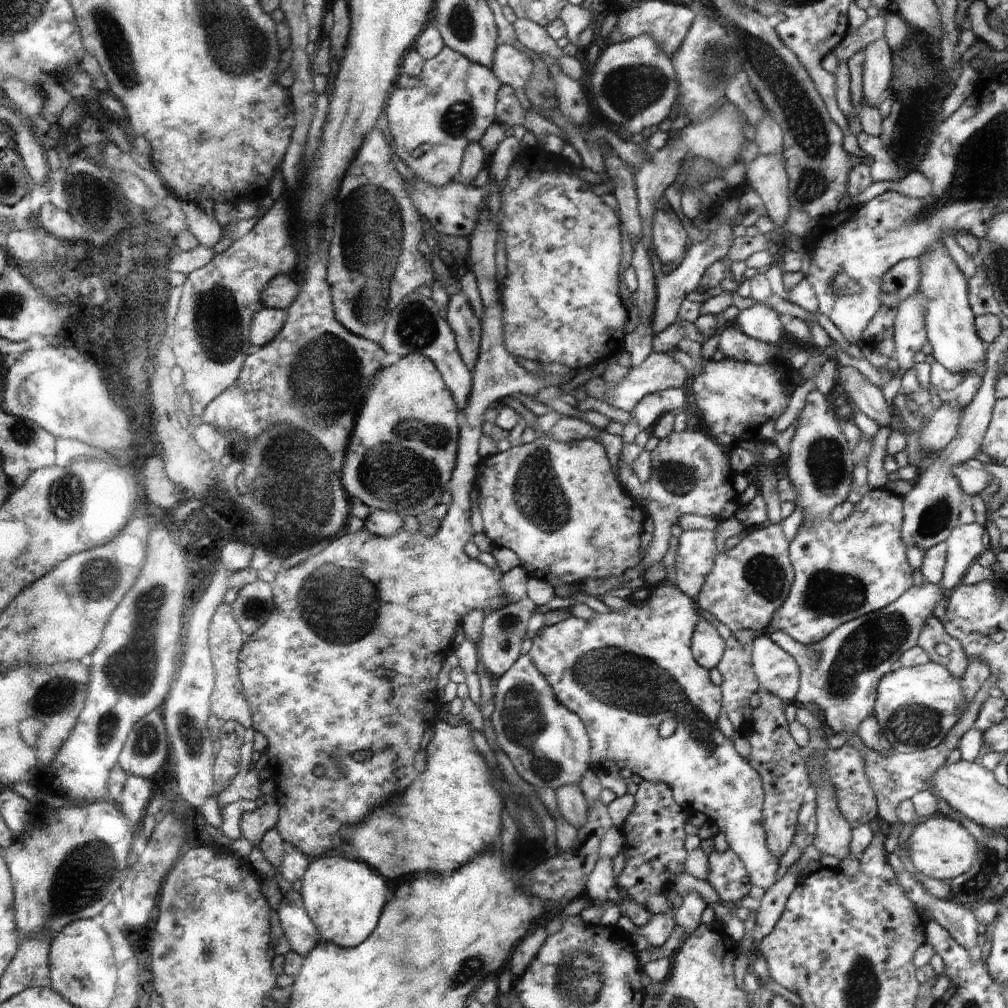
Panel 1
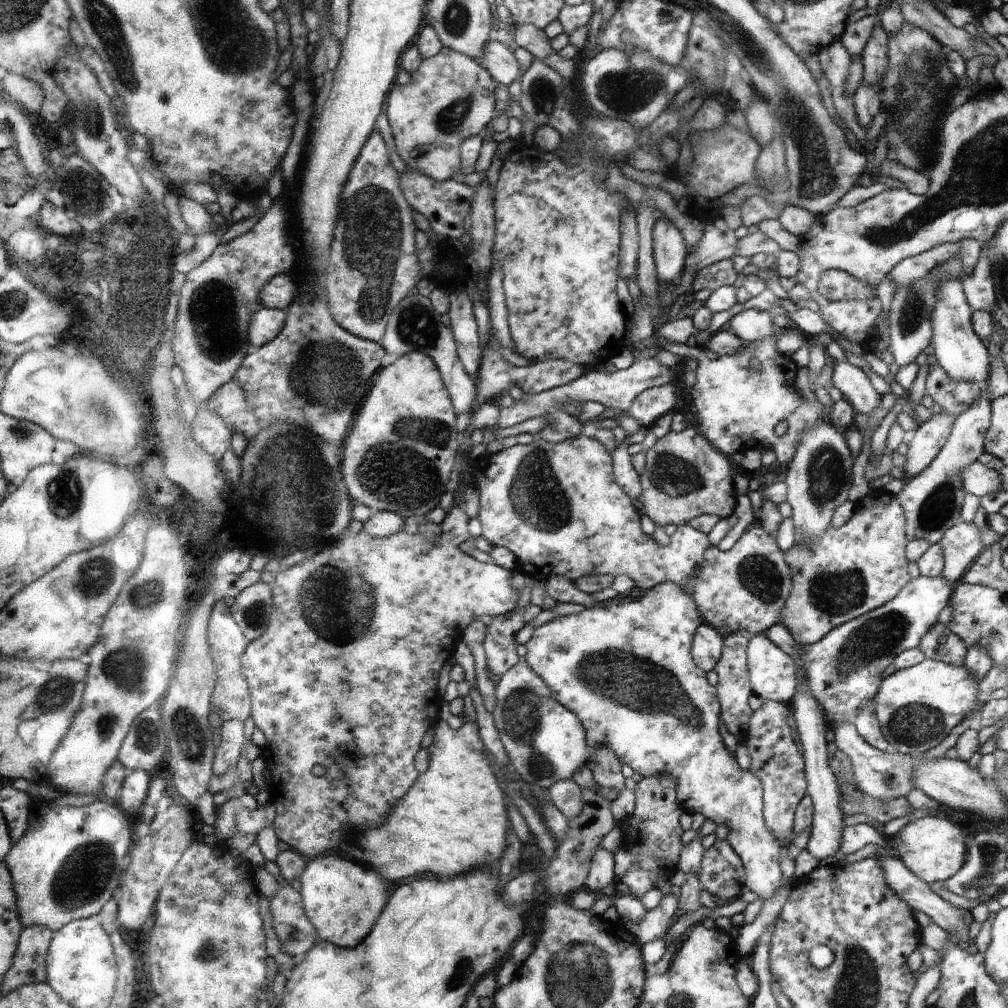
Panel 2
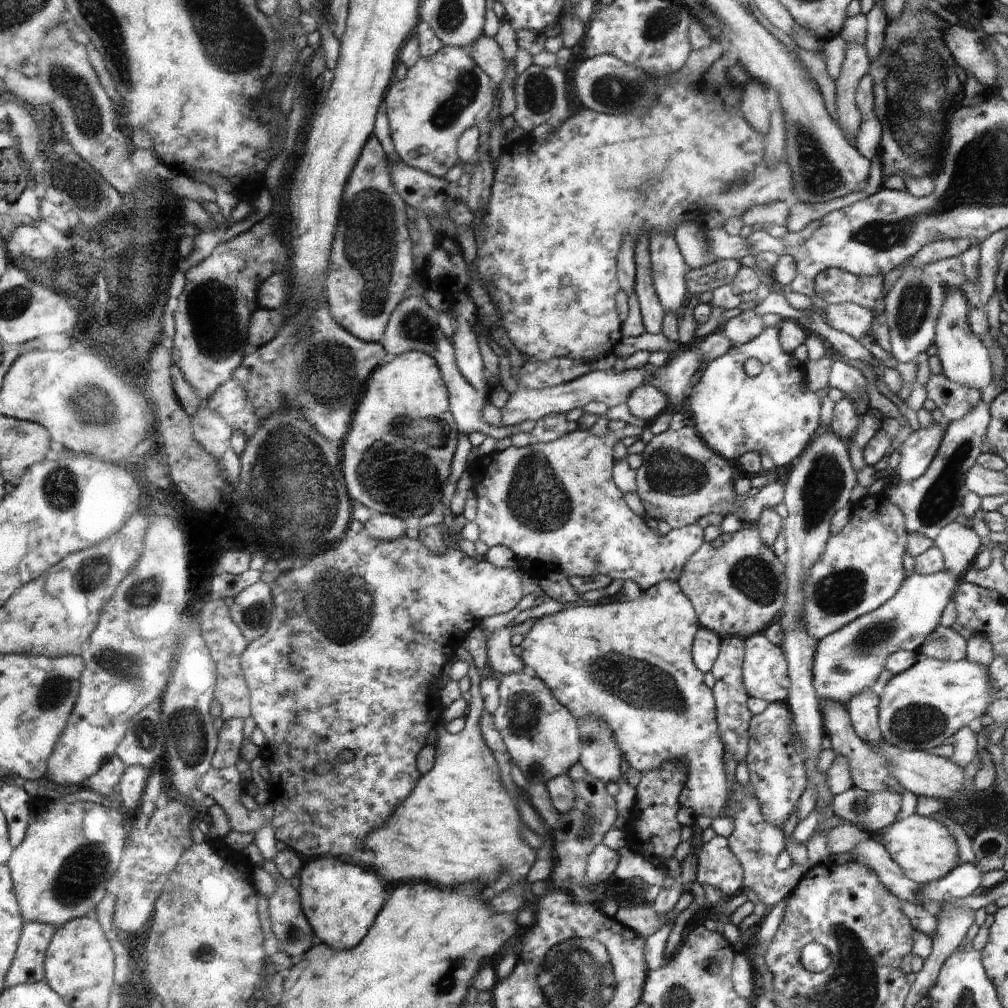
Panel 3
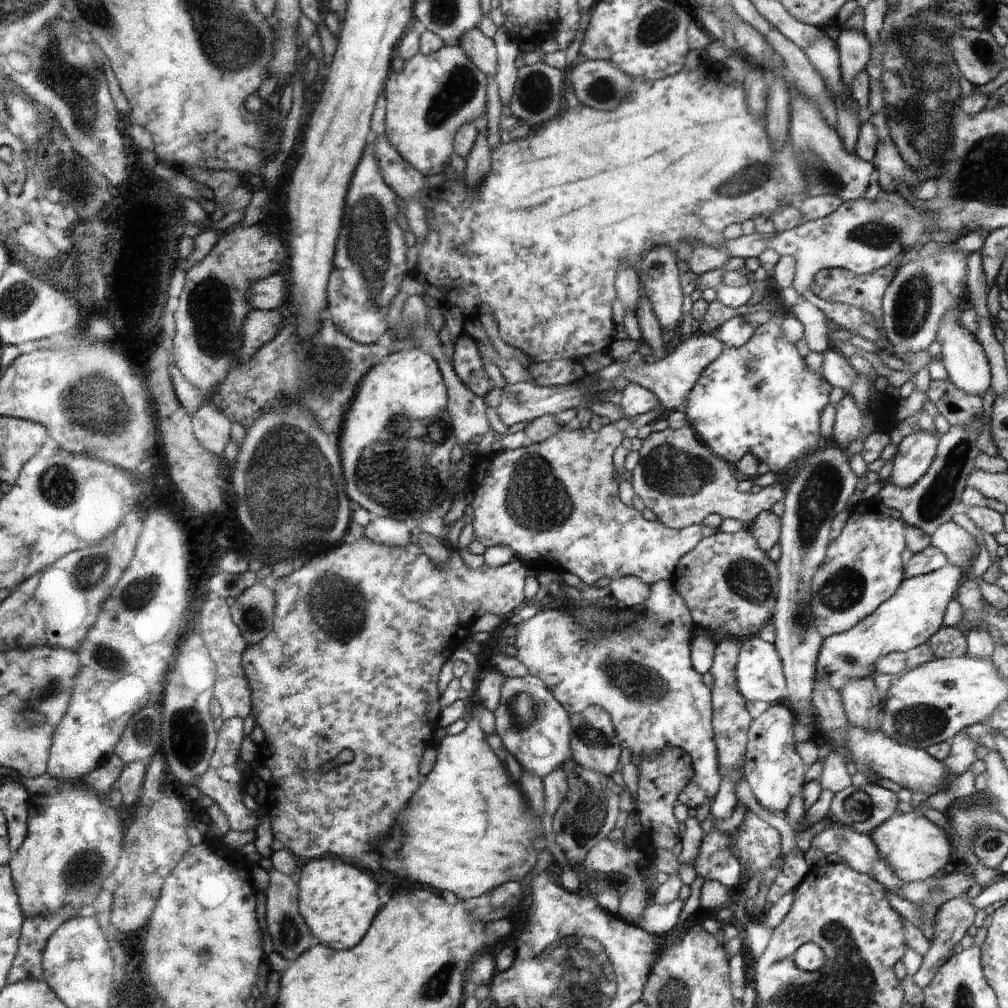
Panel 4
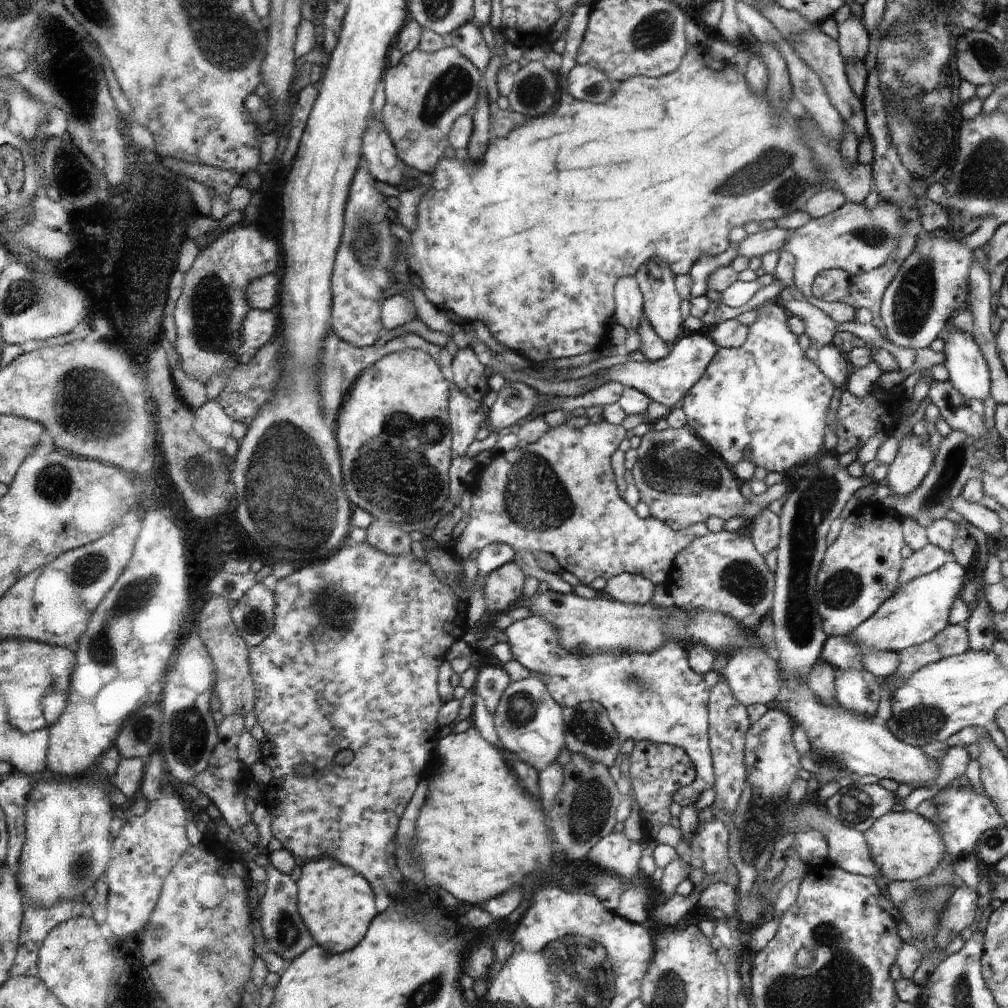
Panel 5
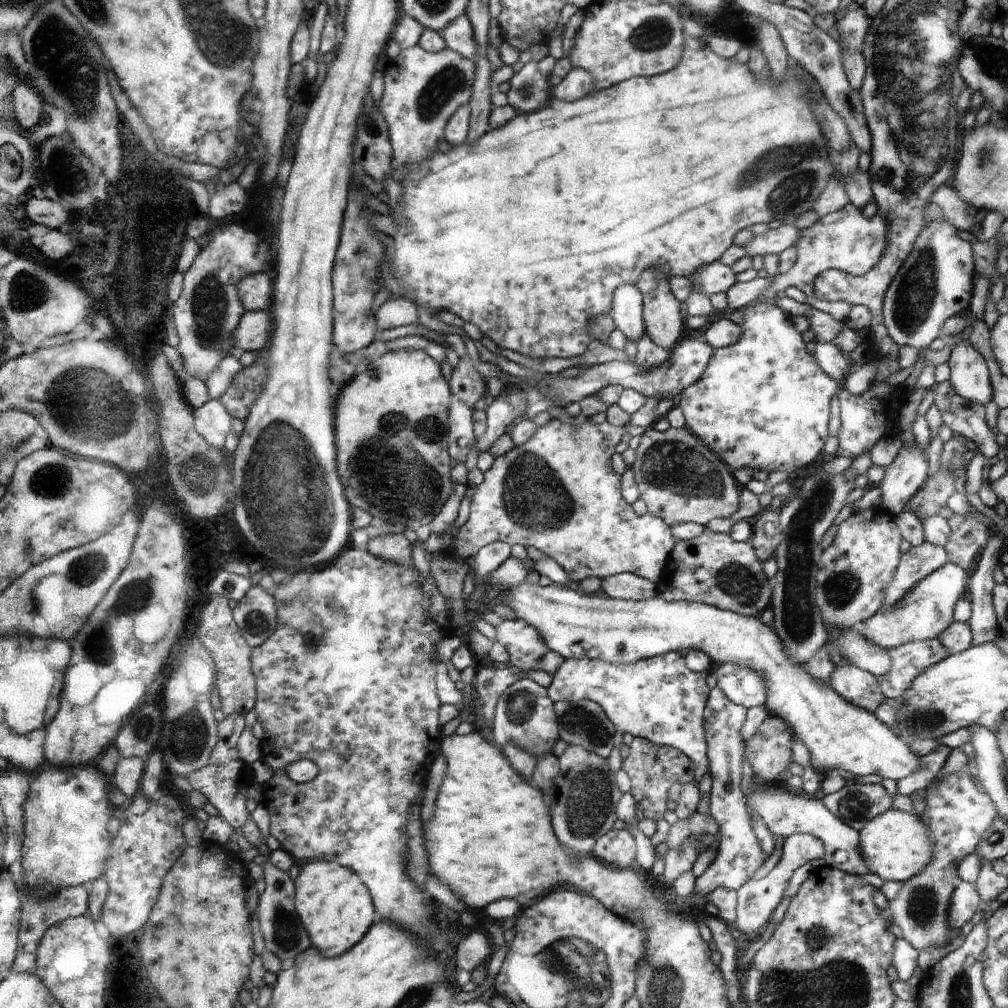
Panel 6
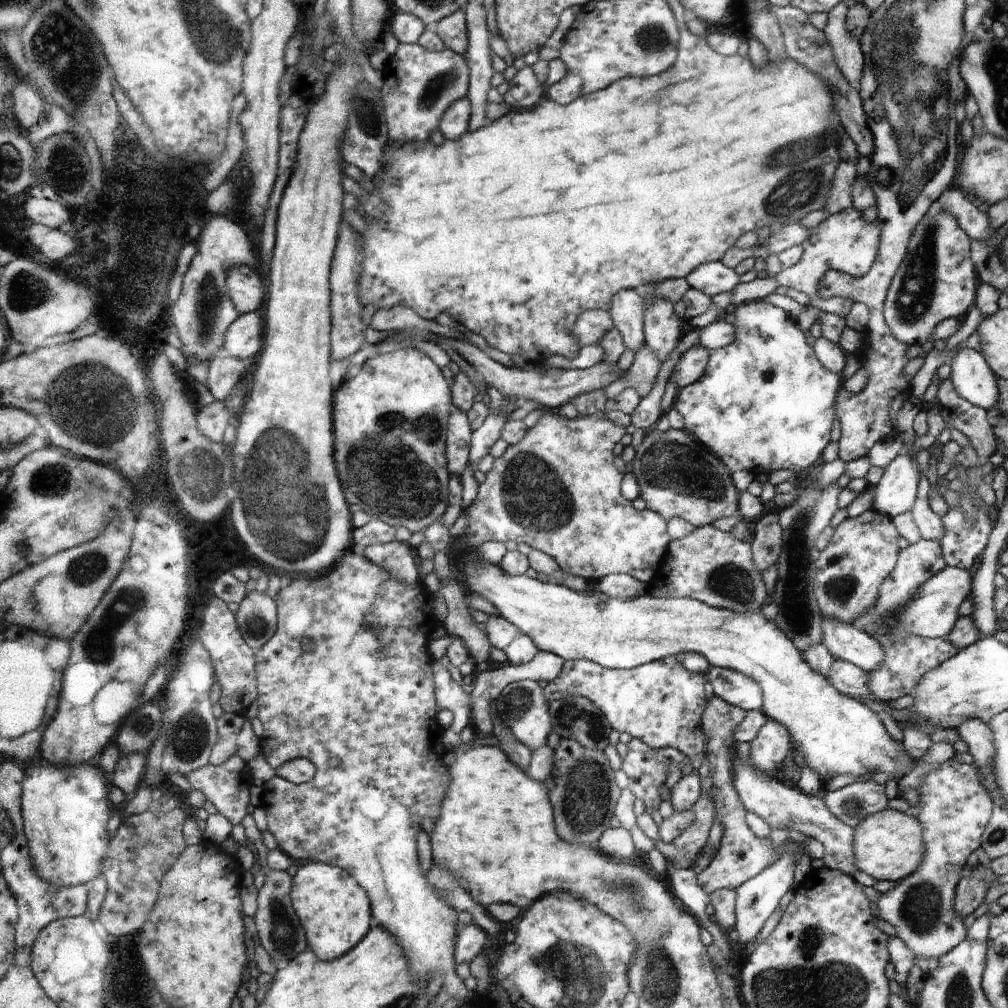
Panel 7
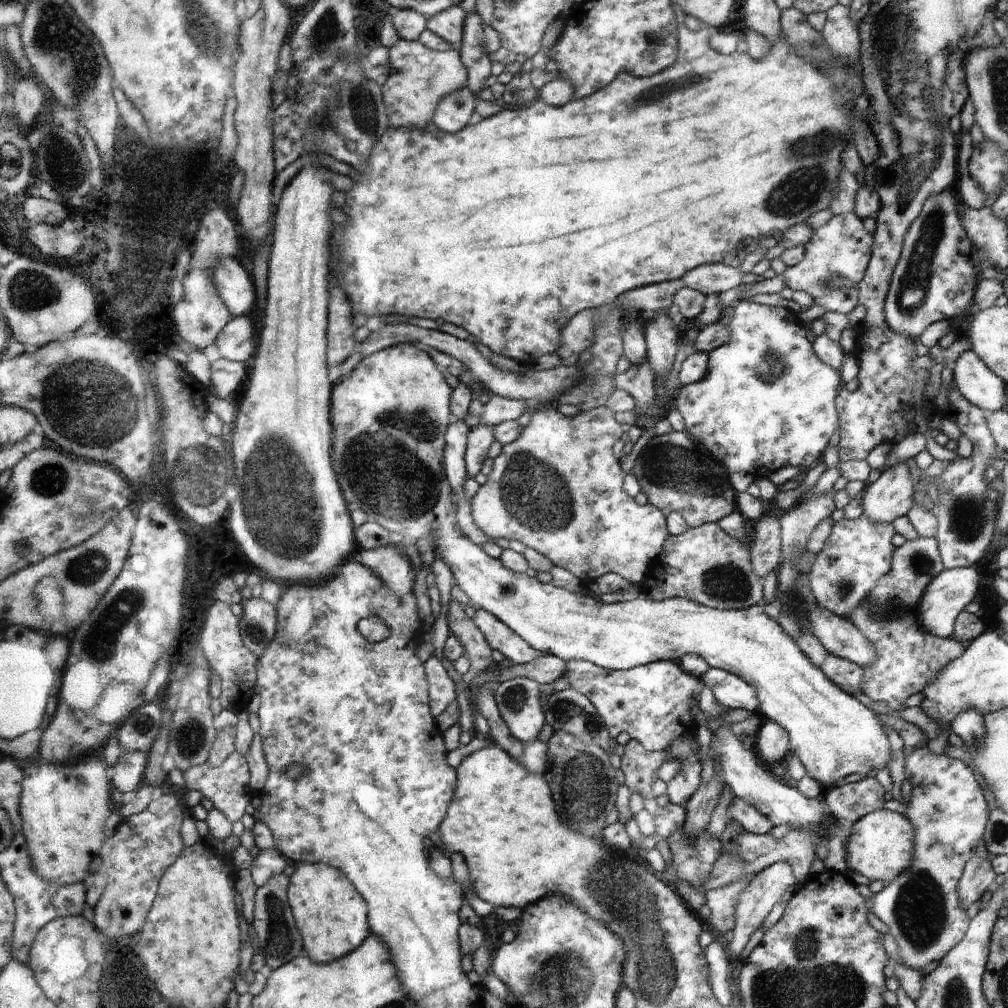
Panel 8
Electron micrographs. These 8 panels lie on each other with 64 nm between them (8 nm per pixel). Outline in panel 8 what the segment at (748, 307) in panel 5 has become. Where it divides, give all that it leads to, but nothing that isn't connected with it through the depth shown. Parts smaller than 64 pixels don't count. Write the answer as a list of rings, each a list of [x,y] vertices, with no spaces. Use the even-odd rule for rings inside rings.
[[[854,211],[844,215],[834,215],[825,225],[814,230],[813,237],[805,244],[804,258],[798,264],[787,267],[782,272],[784,282],[793,291],[802,290],[802,292],[810,294],[818,306],[824,306],[830,312],[847,315],[856,307],[856,304],[859,304],[856,286],[852,286],[852,288],[848,288],[847,286],[852,282],[854,284],[860,282],[860,280],[863,280],[863,276],[867,274],[868,263],[871,262],[872,247],[874,244],[874,232],[869,232],[864,228],[863,219]],[[834,276],[838,277],[839,280],[844,279],[847,282],[847,286],[834,288],[834,284],[832,284]]]

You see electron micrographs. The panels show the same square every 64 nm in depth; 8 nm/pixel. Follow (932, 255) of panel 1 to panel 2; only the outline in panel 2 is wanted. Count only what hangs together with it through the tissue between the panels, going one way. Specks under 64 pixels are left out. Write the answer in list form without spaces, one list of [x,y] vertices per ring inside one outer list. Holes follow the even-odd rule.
[[[948,278],[942,280],[936,294],[936,307],[932,310],[932,348],[937,364],[954,380],[972,380],[981,388],[990,374],[990,356],[978,334],[974,332],[974,317],[966,302],[967,294],[962,292],[962,280]]]

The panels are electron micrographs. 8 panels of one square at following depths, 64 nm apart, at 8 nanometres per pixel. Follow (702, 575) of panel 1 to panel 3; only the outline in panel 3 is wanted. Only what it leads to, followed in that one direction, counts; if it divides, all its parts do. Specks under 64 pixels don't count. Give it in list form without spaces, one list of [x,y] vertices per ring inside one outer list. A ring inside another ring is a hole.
[[[576,429],[554,442],[534,443],[532,445],[516,447],[511,446],[503,450],[497,451],[491,455],[480,456],[472,463],[467,463],[467,471],[470,474],[471,488],[477,496],[477,515],[475,522],[478,525],[479,539],[486,546],[505,546],[510,548],[517,556],[517,561],[525,568],[532,569],[536,565],[554,566],[564,576],[598,576],[598,574],[608,574],[612,580],[632,580],[640,585],[643,591],[654,587],[663,580],[673,580],[677,583],[680,580],[680,572],[684,570],[684,564],[688,562],[688,558],[698,552],[704,544],[703,528],[699,524],[691,524],[688,527],[680,527],[670,530],[668,534],[656,534],[652,532],[652,524],[648,524],[646,515],[640,516],[640,512],[636,512],[636,508],[632,508],[632,504],[628,504],[628,496],[624,496],[624,492],[620,490],[614,482],[614,466],[616,466],[616,442],[620,435],[610,431],[606,436],[596,436],[590,430]]]

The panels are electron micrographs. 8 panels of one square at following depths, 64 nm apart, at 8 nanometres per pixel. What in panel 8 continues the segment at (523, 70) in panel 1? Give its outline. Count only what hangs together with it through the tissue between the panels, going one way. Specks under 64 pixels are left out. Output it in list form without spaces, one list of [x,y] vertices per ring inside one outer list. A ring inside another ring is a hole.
[[[458,6],[432,16],[426,23],[426,29],[446,40],[456,51],[461,49],[465,26],[466,13]]]

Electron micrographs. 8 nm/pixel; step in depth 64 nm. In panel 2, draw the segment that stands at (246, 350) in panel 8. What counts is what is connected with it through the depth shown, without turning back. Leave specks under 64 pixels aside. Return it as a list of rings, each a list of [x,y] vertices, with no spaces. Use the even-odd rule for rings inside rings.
[[[262,307],[255,312],[251,318],[250,341],[252,349],[262,347],[274,340],[283,330],[284,318],[286,318],[284,309],[270,309]]]

